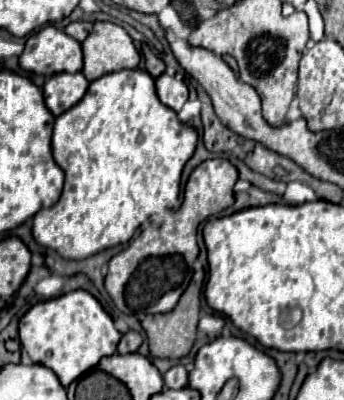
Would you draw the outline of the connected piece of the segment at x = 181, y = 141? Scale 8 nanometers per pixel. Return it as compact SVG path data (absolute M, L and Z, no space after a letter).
M120 70L90 82L84 98L56 118L52 154L54 162L64 170L66 182L60 200L34 216L34 240L70 260L82 260L116 244L126 244L144 220L166 208L180 206L180 174L194 148L196 130L182 124L176 112L158 100L154 78L148 72Z

